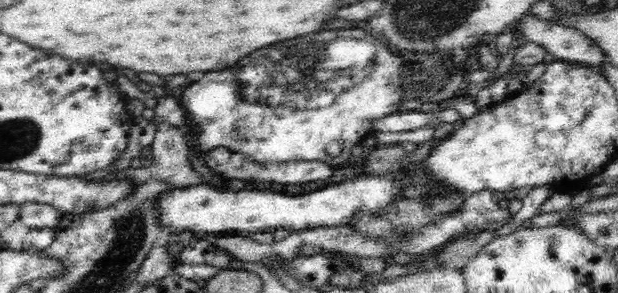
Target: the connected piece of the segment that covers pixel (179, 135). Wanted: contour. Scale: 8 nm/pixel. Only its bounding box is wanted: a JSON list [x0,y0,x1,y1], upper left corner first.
[130,124,205,189]

